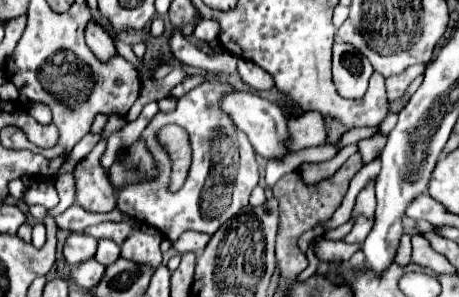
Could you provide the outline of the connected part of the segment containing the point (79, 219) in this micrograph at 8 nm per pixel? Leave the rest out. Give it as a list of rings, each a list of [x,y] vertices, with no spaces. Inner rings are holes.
[[[70,206],[64,214],[56,216],[58,228],[68,230],[68,232],[84,232],[84,228],[88,228],[92,224],[106,222],[106,220],[118,222],[118,220],[124,220],[124,216],[122,216],[122,212],[118,212],[118,208],[114,208],[108,214],[94,214],[94,212],[82,210],[80,206]]]

